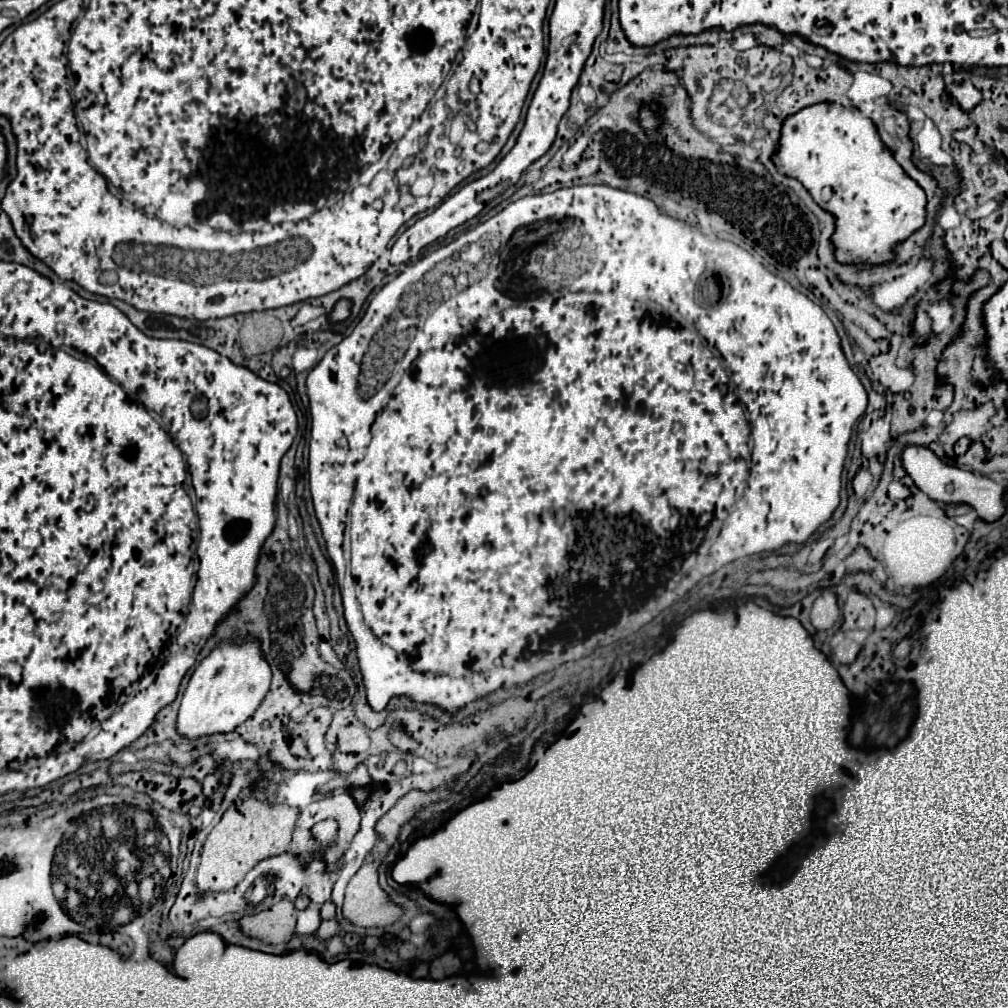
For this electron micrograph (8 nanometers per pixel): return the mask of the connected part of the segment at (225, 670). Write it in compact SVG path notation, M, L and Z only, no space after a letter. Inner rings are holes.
M249 638L237 642L217 644L207 658L201 660L193 672L187 690L181 700L177 732L187 738L199 738L215 732L231 732L235 726L245 722L261 704L271 684L271 668L261 654L261 642Z

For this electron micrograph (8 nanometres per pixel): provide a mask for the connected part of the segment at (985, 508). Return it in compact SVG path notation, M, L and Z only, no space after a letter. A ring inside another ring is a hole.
M905 446L905 450L901 452L901 462L905 472L911 476L911 480L915 482L915 486L927 494L931 500L939 502L939 504L951 504L951 502L967 502L971 504L979 516L987 522L993 522L997 518L1003 516L1005 512L1005 502L1003 502L1003 492L1005 486L987 478L987 476L975 476L973 472L961 470L957 466L949 466L945 464L933 450L925 448L925 446Z

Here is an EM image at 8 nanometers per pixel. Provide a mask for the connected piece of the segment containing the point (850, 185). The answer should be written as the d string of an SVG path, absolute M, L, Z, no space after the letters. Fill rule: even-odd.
M815 104L803 108L801 112L789 116L781 128L779 154L775 154L775 164L781 174L797 178L819 202L823 208L835 214L837 230L833 242L837 246L839 262L871 262L881 264L891 260L891 248L905 240L911 232L923 226L925 222L925 192L903 172L895 162L891 152L883 146L875 124L861 112L837 104ZM823 188L831 188L833 198L823 200Z

